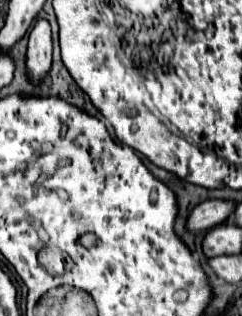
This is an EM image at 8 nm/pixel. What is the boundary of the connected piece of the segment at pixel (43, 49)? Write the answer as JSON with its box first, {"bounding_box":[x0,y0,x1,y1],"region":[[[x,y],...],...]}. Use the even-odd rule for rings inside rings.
{"bounding_box":[27,19,51,83],"region":[[[37,19],[29,35],[27,69],[33,83],[37,83],[51,67],[51,25],[47,19]]]}

